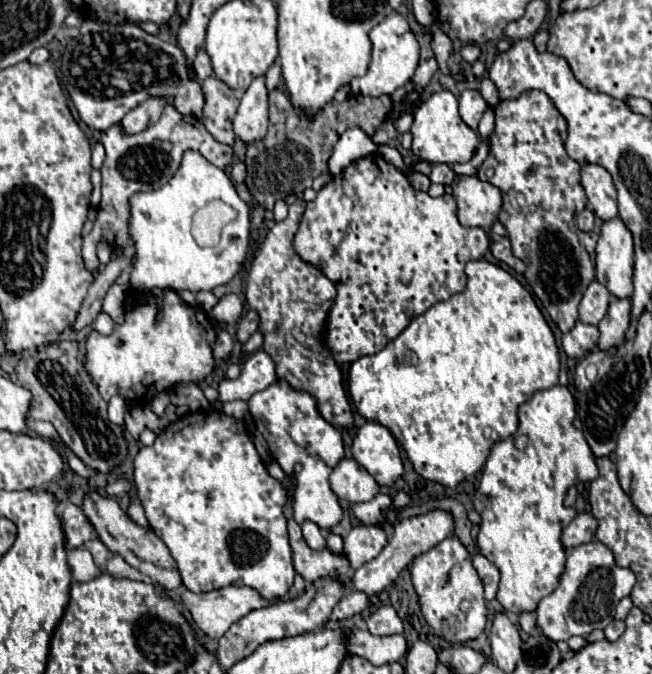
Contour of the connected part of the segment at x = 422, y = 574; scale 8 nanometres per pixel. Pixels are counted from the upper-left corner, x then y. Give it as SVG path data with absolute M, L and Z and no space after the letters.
M447 537L411 563L411 581L419 597L421 613L437 637L449 643L467 643L477 639L487 623L483 583L471 565L471 557L457 537Z

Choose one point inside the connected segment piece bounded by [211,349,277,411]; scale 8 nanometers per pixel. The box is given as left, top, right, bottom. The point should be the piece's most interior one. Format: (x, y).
(258, 372)

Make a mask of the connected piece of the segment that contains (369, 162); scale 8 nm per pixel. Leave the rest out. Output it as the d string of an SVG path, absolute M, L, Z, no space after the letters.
M379 153L371 155L371 157L363 157L355 163L351 163L341 175L335 175L319 193L317 197L307 203L307 209L305 209L305 215L299 223L299 231L295 235L295 251L307 261L307 263L313 263L317 265L325 277L329 277L335 287L337 287L337 297L335 297L335 303L331 307L331 313L327 317L327 335L325 335L325 341L327 341L327 347L333 351L333 357L337 363L353 363L357 361L359 357L363 355L375 355L377 351L381 351L387 343L391 343L409 323L411 319L415 319L417 315L425 313L431 305L435 305L437 301L445 301L449 299L451 295L455 293L461 293L467 285L467 277L463 273L465 269L465 263L467 261L473 261L473 259L483 259L489 251L489 235L475 227L475 229L465 229L459 221L457 221L457 205L455 205L455 199L453 195L441 195L437 199L429 197L427 193L423 191L417 191L411 187L409 179L397 169L393 167L391 163L387 163Z

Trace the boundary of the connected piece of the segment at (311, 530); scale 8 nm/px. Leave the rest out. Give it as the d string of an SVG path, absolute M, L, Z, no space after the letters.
M311 521L303 523L303 537L311 549L315 549L315 551L325 549L325 537L321 535L321 531L315 523L311 523Z

